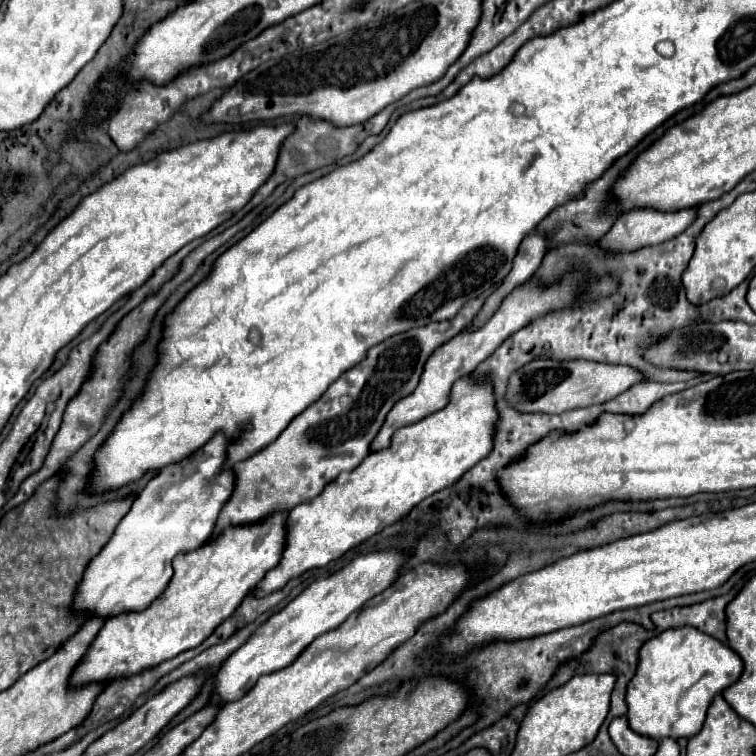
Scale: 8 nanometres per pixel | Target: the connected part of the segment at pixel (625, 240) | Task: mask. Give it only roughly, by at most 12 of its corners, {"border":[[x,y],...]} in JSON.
{"border":[[696,207],[630,209],[600,241],[632,251],[680,235]]}

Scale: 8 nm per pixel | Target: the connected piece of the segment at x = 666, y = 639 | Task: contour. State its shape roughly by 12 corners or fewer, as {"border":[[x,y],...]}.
{"border":[[694,627],[642,645],[626,719],[694,737],[740,655]]}

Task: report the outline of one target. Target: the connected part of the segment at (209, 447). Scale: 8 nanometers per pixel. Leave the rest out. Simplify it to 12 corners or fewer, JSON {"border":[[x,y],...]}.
{"border":[[230,439],[148,481],[76,611],[142,611],[234,493]]}

